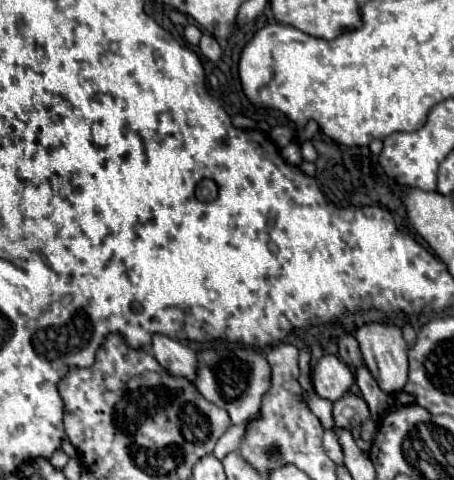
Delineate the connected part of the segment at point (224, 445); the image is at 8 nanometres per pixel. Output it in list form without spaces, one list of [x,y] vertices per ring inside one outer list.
[[[257,412],[255,416],[251,416],[245,424],[239,424],[239,426],[231,426],[221,438],[219,438],[219,442],[215,444],[215,450],[213,450],[213,454],[219,458],[219,460],[223,460],[223,456],[225,454],[229,454],[229,452],[233,452],[233,450],[239,450],[239,446],[241,446],[241,440],[243,440],[243,436],[245,436],[245,430],[247,430],[247,426],[253,422],[253,420],[257,420],[257,418],[261,418],[261,412]]]

